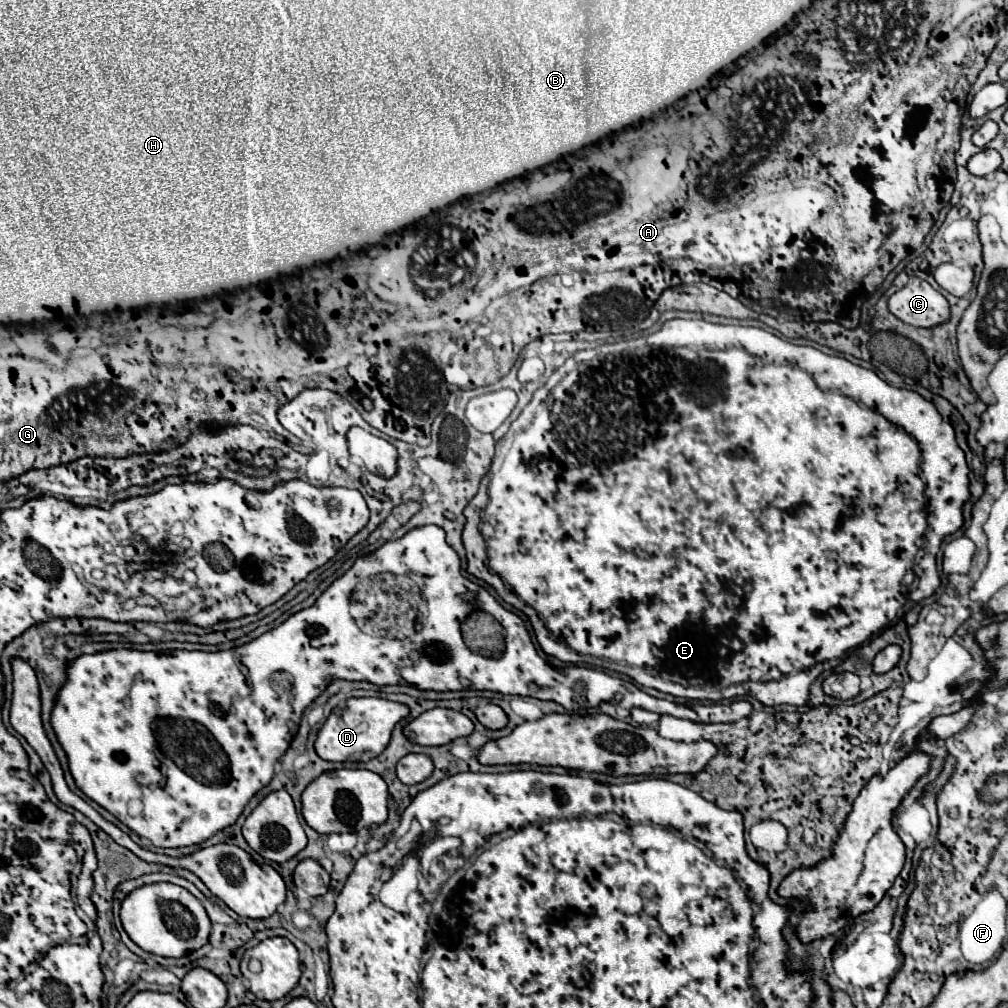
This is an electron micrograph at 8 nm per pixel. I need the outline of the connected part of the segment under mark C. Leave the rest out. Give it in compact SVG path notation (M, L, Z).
M913 277L889 297L889 311L915 327L935 327L949 319L947 299L921 277Z

